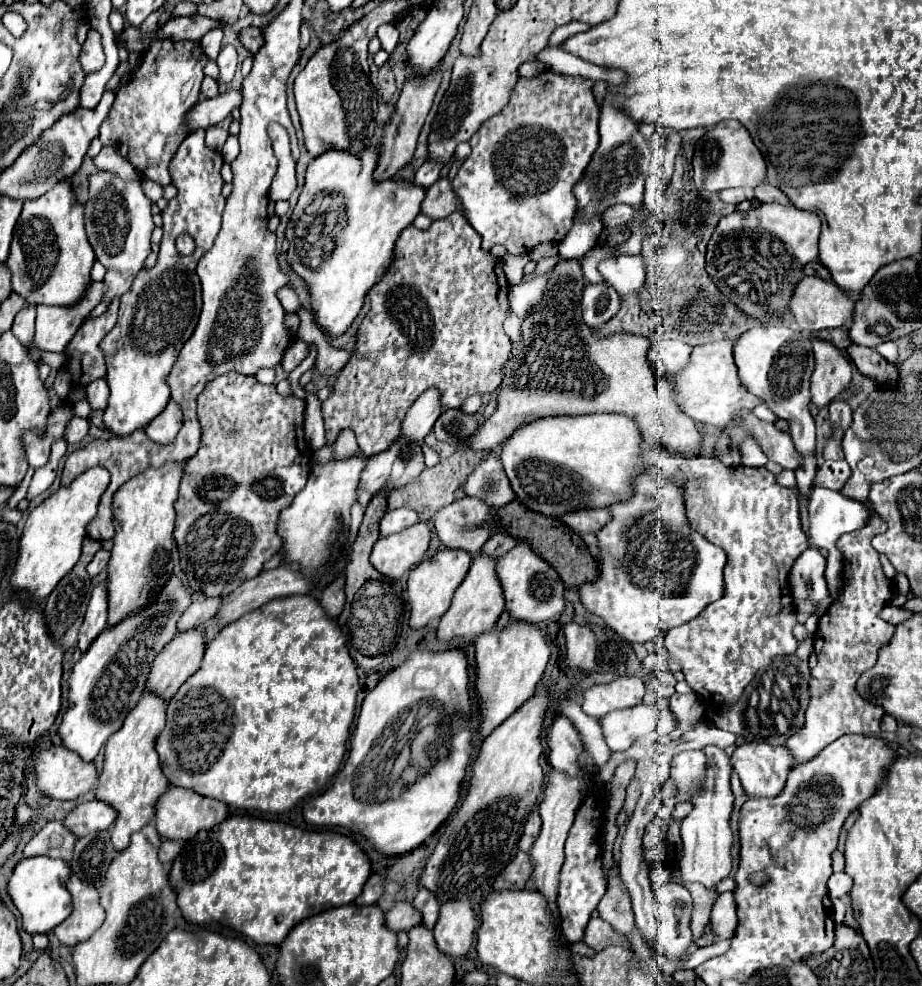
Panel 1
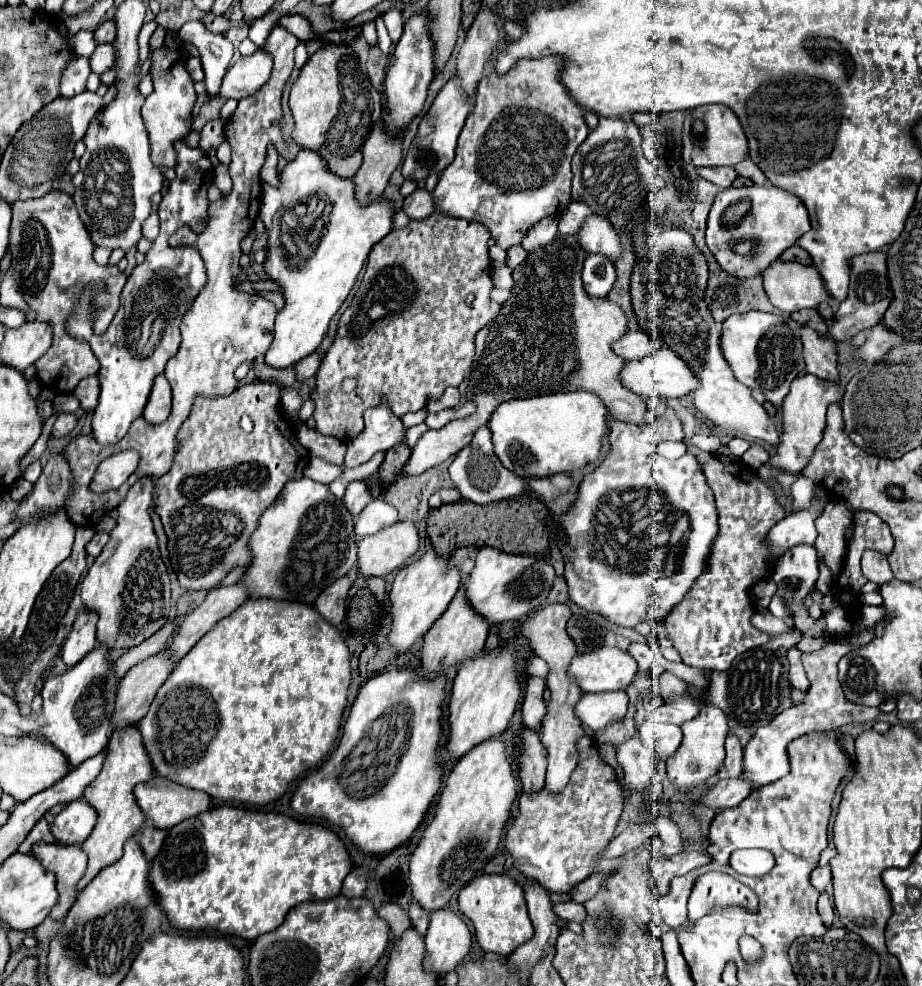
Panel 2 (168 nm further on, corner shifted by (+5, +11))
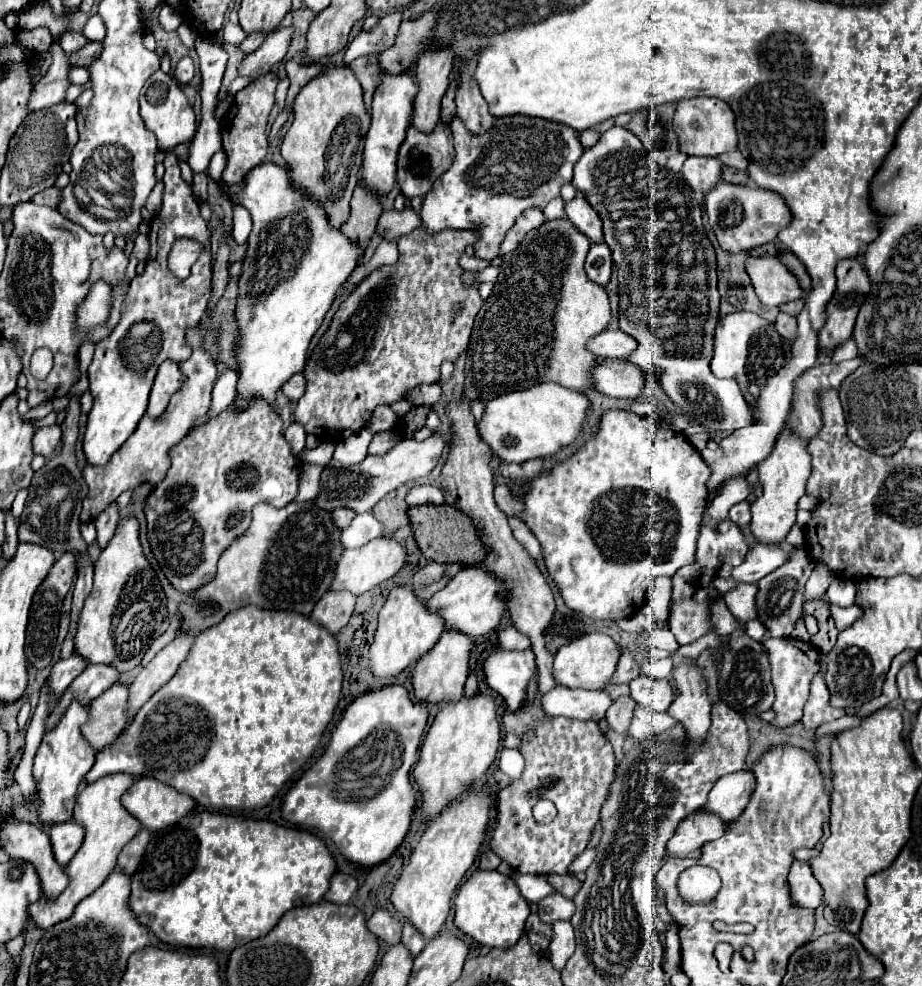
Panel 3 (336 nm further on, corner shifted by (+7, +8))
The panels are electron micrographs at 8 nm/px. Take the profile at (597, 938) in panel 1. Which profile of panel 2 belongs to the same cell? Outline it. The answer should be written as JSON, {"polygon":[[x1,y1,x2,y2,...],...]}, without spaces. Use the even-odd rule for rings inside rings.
{"polygon":[[560,902,560,904,554,904,554,910,558,914,558,918,562,918,564,922,578,922,582,924,586,920,586,908,578,902]]}

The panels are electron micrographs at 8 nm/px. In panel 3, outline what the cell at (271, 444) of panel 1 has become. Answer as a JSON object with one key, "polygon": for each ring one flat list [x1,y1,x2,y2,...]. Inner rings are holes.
{"polygon":[[254,399,248,409,236,411,234,403,216,419,202,423,190,431,172,451,172,465,162,483,146,497,144,515,152,553,174,589,182,593,196,591,216,575,216,563,230,543,242,535,252,521,252,507,270,503,274,507,288,505,298,491,300,463,292,455,282,435,282,419,264,399]]}

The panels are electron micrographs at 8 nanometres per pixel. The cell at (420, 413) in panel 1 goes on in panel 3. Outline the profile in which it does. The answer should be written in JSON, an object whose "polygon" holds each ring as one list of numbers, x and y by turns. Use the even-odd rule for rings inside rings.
{"polygon":[[364,427,356,435,340,441,336,445,334,457,328,461,326,467,350,467,350,465,360,463,368,455,368,445,372,437,374,435,368,431,368,427]]}

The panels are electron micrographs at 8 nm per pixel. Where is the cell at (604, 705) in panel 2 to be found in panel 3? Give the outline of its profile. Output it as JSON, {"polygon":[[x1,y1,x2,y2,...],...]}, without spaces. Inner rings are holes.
{"polygon":[[556,685,540,699,544,711,552,717,568,719,602,719,612,705,612,699,606,691,588,691,588,689,570,689]]}

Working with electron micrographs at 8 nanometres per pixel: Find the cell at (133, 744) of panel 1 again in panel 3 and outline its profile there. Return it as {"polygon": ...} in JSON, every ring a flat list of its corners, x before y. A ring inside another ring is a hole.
{"polygon":[[104,775,98,781,86,785,86,789,76,797,76,807,74,807,74,819,76,823,80,823,84,827,84,841,82,847,76,851,76,855,70,859,70,863,66,865,66,875,70,879,68,887,54,899,54,901,38,901,36,905,30,907,30,917,36,923,36,927,40,929,50,929,52,925,68,919,74,913,74,907,88,897,90,893,94,893,104,881,106,877,114,871,116,867,116,857,120,853,120,849,140,831,140,823,136,823,134,817,130,817,122,803,120,797,124,795,124,791,128,791,128,787,132,787,134,779,130,775]]}

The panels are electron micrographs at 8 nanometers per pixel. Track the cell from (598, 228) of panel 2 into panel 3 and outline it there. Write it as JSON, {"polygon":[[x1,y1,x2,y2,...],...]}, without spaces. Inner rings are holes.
{"polygon":[[580,191,576,193,576,197,572,201,568,201,564,205,564,211,566,211,568,219,576,225,576,229,580,233,584,233,592,243,602,241,602,221]]}

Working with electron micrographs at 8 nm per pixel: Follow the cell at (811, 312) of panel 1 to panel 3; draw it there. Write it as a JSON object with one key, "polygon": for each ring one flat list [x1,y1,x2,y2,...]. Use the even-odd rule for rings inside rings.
{"polygon":[[748,257,746,273,758,299,768,307,778,307,802,297,798,279,776,257]]}

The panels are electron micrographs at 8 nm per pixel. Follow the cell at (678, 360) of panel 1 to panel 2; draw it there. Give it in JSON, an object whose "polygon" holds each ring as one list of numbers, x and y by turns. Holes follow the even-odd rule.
{"polygon":[[636,330,636,332,628,332,626,336,622,336,622,340,618,340,618,344,614,344,614,350,618,350,618,354,630,362,630,360,640,360,640,358,652,354,662,344,664,344,662,340,654,340,644,330]]}

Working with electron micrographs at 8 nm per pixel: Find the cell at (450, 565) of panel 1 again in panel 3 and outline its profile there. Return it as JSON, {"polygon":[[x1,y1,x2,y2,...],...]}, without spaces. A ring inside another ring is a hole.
{"polygon":[[410,585,392,589,378,615,378,629,370,645,370,671,380,679,402,673,436,645,442,631,444,623,440,623,440,617,428,613,424,601,412,593]]}

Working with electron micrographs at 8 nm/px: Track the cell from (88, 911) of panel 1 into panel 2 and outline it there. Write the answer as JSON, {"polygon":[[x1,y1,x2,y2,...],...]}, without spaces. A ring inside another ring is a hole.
{"polygon":[[36,844,32,848,32,854,36,854,42,864,50,872,56,874,56,884,58,884,58,908,50,914,52,920,64,920,68,910,74,906,78,898,76,884,84,876,86,870,86,854,80,846,62,846,62,844]]}

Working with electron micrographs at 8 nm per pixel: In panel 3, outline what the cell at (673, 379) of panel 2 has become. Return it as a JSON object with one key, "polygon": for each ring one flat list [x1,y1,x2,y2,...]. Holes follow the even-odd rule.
{"polygon":[[602,359,592,367,592,385,608,397,636,399,646,387,646,373,630,361]]}

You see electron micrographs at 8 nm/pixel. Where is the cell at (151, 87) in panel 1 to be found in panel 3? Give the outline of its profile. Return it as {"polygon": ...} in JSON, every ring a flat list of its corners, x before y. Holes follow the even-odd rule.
{"polygon":[[162,71,154,73,146,81,140,93,140,115,146,121,146,127,156,135,158,147,176,147,180,143,190,143,196,135,196,115,188,105,186,95,176,85,176,81,170,75,164,75]]}

